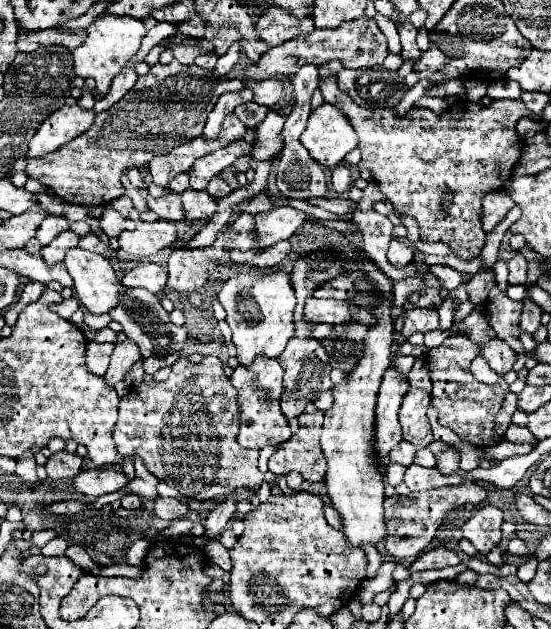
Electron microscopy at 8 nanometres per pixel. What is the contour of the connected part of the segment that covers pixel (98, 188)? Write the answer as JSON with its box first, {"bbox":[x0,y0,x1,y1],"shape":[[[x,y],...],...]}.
{"bbox":[27,59,243,207],"shape":[[[175,59],[169,65],[153,65],[147,75],[139,77],[127,95],[95,117],[95,123],[81,139],[73,139],[53,155],[29,157],[27,175],[49,187],[67,203],[83,207],[107,205],[125,195],[121,175],[133,167],[147,165],[155,153],[149,147],[167,147],[167,153],[177,145],[191,141],[203,133],[207,115],[225,91],[243,89],[241,79],[219,77],[215,71],[199,65],[179,65]]]}

